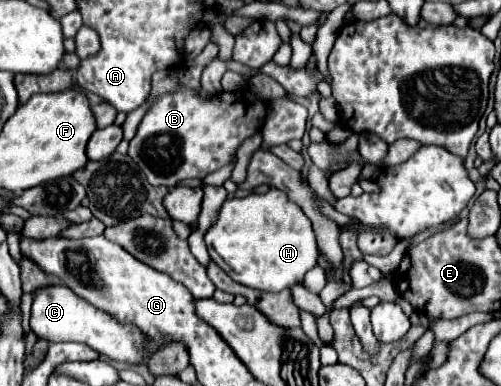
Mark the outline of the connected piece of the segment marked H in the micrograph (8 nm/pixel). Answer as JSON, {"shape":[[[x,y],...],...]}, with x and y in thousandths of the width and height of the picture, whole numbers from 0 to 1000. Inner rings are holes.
{"shape":[[[561,490],[453,516],[437,541],[433,578],[413,598],[409,630],[417,666],[465,728],[537,759],[557,759],[601,733],[637,666],[617,562]]]}

